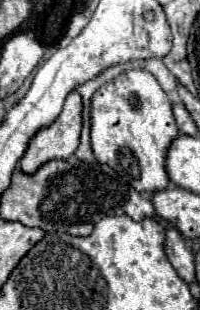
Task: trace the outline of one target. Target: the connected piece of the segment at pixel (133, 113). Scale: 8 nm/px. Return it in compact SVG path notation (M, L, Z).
M129 69L101 85L91 97L89 117L91 147L101 163L115 169L139 193L153 193L169 187L163 157L167 153L167 145L171 145L179 131L171 113L171 103L149 71Z

